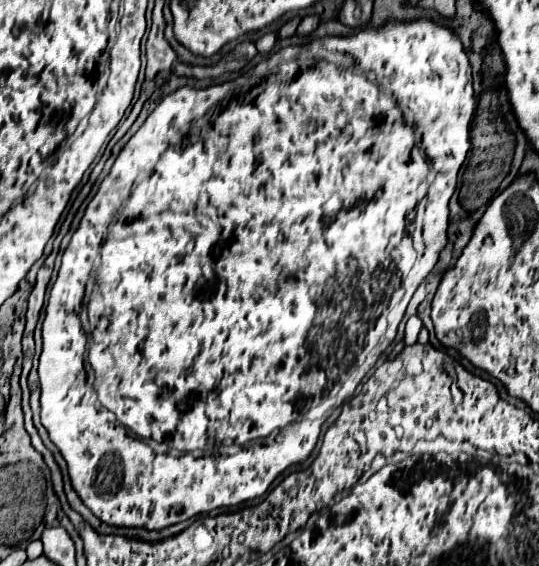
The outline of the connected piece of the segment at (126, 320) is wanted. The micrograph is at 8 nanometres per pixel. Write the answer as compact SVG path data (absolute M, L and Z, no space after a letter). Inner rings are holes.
M390 19L390 21L388 21L388 23L384 23L384 25L382 25L382 27L378 27L378 29L372 29L372 27L369 27L369 26L364 26L364 27L362 27L362 28L360 28L360 29L358 29L358 30L359 30L359 31L356 31L356 32L354 32L354 33L353 33L353 34L354 34L354 35L349 35L349 36L346 36L346 37L341 37L341 36L326 36L326 37L324 37L324 39L316 39L316 40L315 40L315 41L314 41L314 45L312 45L312 49L310 49L310 47L302 47L302 49L300 49L300 51L298 51L298 53L296 53L296 57L294 57L294 59L290 59L290 61L282 61L282 63L280 63L280 65L278 65L278 67L274 67L274 69L272 69L272 71L268 71L268 65L266 65L266 63L262 63L262 65L256 65L256 67L254 67L254 69L250 69L250 71L246 71L246 75L240 75L240 77L236 77L236 79L232 79L232 81L226 81L226 83L220 83L220 85L212 85L212 87L208 87L208 93L206 93L206 89L194 89L194 87L178 87L178 89L176 89L176 91L174 91L174 93L170 93L170 95L166 95L166 97L164 97L164 99L162 99L162 101L160 101L160 103L158 103L158 105L156 105L156 109L154 109L154 111L152 111L152 113L150 113L150 115L148 115L148 119L146 119L146 121L144 121L144 125L142 125L142 127L140 127L140 129L138 129L138 131L136 131L136 133L134 133L134 135L132 135L132 137L130 137L130 141L128 141L128 143L126 143L126 145L124 145L124 147L123 147L123 149L122 149L122 150L121 150L121 152L120 152L120 154L119 154L119 155L118 155L118 157L117 157L117 159L116 159L116 160L115 160L115 162L114 162L114 164L113 164L113 166L112 166L112 168L111 168L111 170L110 170L110 172L109 172L109 173L108 173L108 175L107 175L107 176L106 176L106 177L105 177L105 178L104 178L104 179L103 179L103 181L102 181L102 182L101 182L101 183L100 183L100 185L99 185L99 188L98 188L98 190L97 190L97 193L96 193L96 195L95 195L95 196L94 196L94 198L93 198L93 199L92 199L92 200L91 200L91 202L90 202L90 203L89 203L89 204L88 204L88 206L87 206L87 208L86 208L86 210L85 210L85 214L84 214L84 216L83 216L83 217L82 217L82 219L81 219L81 222L80 222L80 224L79 224L79 227L78 227L78 229L77 229L77 230L76 230L76 231L75 231L75 233L74 233L74 234L73 234L73 236L72 236L72 238L71 238L71 241L70 241L70 245L68 245L68 247L66 247L66 250L65 250L65 251L64 251L64 253L63 253L63 255L62 255L62 265L60 265L60 269L59 269L59 271L58 271L58 277L56 277L56 281L54 281L54 285L52 285L52 291L50 291L50 299L48 299L48 305L46 305L46 315L44 315L44 323L42 323L42 339L44 339L44 343L42 343L42 355L40 355L40 365L38 365L38 375L40 375L40 385L42 385L42 397L40 397L40 405L42 405L42 413L40 413L40 417L42 417L42 425L44 425L44 427L46 427L46 431L48 431L48 435L50 435L50 439L52 439L52 443L54 443L54 445L56 445L56 447L58 447L58 449L60 449L60 453L62 453L62 457L64 457L64 459L66 459L66 463L68 463L68 473L70 473L70 481L72 481L72 487L74 487L74 491L76 491L76 493L78 493L78 497L80 497L80 499L82 499L82 503L84 503L84 505L86 505L86 507L88 507L88 509L90 509L90 511L92 511L92 513L94 513L94 515L96 515L96 517L98 517L98 519L100 519L100 521L104 521L104 523L108 523L108 525L114 525L114 527L144 527L144 529L148 529L148 531L162 531L162 529L166 529L166 527L170 527L170 525L176 525L176 523L180 523L180 521L186 521L186 519L192 519L192 517L196 517L196 515L200 515L200 513L208 513L208 511L212 511L212 509L220 509L220 507L234 507L234 505L238 505L238 503L244 503L244 501L252 501L252 499L256 499L256 497L262 497L262 495L264 495L264 493L266 493L266 491L268 491L268 487L270 487L270 485L272 485L272 481L274 481L274 479L276 479L276 477L278 477L278 475L280 475L280 473L284 473L284 471L286 471L286 469L288 469L288 467L292 467L292 465L298 465L298 463L304 463L304 461L306 461L306 459L308 459L308 457L310 457L310 453L312 453L312 449L314 449L314 445L316 445L316 441L318 441L318 437L320 437L320 429L322 429L322 425L324 425L324 421L326 421L326 419L328 419L328 417L330 417L330 415L332 415L332 411L334 411L334 409L336 409L336 407L340 407L340 405L344 405L344 403L346 403L346 401L348 401L348 399L352 399L352 397L354 397L354 391L356 391L356 387L358 387L358 385L360 385L360 381L362 381L362 379L364 379L364 375L366 375L366 371L370 371L370 369L372 369L372 367L374 367L374 365L376 365L376 361L378 361L378 357L380 357L380 355L382 355L382 353L384 353L384 351L386 351L386 349L388 349L388 345L390 345L390 343L392 343L392 341L394 341L394 337L396 337L396 331L398 331L398 323L400 323L400 321L402 321L402 317L404 317L404 311L406 311L406 305L408 305L408 301L410 301L410 297L412 297L412 293L414 293L414 289L416 289L416 287L418 287L418 285L420 285L420 283L422 283L422 281L424 281L424 277L426 277L426 275L428 275L428 273L430 273L430 271L432 271L432 267L434 267L434 265L436 265L436 261L438 261L438 255L440 255L440 251L442 251L442 249L444 249L444 245L446 245L446 243L448 243L448 235L446 235L446 229L448 229L448 217L450 217L450 209L448 209L448 201L450 201L450 197L452 197L452 193L454 193L454 189L456 189L456 183L458 183L458 171L460 171L460 167L462 167L462 165L464 165L464 161L466 161L466 155L468 155L468 151L470 151L470 123L472 123L472 115L474 115L474 111L476 111L476 101L474 101L474 87L472 87L472 81L474 81L474 79L472 79L472 65L470 65L470 59L468 59L468 55L466 55L466 53L464 53L464 49L462 49L462 43L460 43L460 37L458 37L458 35L456 35L456 33L454 33L454 31L452 31L452 29L450 29L450 27L446 27L446 25L438 25L438 23L436 23L436 21L432 21L432 19L412 19L412 21L398 21L398 19ZM416 131L418 131L418 135L420 135L420 137L422 137L422 147L424 147L424 149L426 149L426 153L428 153L428 155L430 155L430 163L432 163L432 169L434 169L434 171L436 171L436 179L434 179L434 183L432 183L432 185L430 185L430 183L428 183L428 171L430 171L430 169L428 169L428 155L426 155L426 153L422 153L422 149L420 149L420 147L418 147L418 143L416 143ZM422 197L428 197L428 203L426 203L426 211L424 211L424 229L422 229L422 237L424 237L424 243L426 243L426 251L424 251L424 255L422 255L422 257L420 257L420 259L418 259L418 263L416 263L416 265L414 265L414 269L412 269L412 271L410 271L410 275L408 275L408 271L406 271L406 265L408 265L408 267L410 267L410 265L412 265L412 261L414 261L414 259L416 259L416 253L414 253L414 251L412 251L412 249L410 249L410 233L408 233L408 225L410 225L410 219L412 219L412 217L414 217L414 207L416 207L416 205L418 205L418 201L420 201L420 199L422 199ZM102 239L104 239L104 249L102 249L102 263L100 263L100 267L98 267L98 271L96 271L96 275L94 275L94 279L96 279L96 283L98 283L98 289L96 289L96 291L94 291L94 293L90 293L90 297L88 297L88 321L90 321L90 337L92 337L92 343L90 343L90 347L88 347L88 363L90 363L90 367L92 367L92 369L94 369L94 389L96 389L96 393L98 393L98 401L100 401L100 403L102 403L102 405L104 405L104 407L106 407L106 409L110 409L110 411L112 411L112 413L118 413L118 417L120 417L120 423L122 423L122 425L124 425L124 427L126 427L126 429L130 429L130 431L132 431L132 433L140 433L140 439L138 439L138 437L130 437L130 435L126 435L126 429L124 429L124 427L118 427L118 425L112 425L112 423L110 423L110 421L108 421L108 419L102 419L102 407L98 407L98 405L96 405L96 399L94 399L94 397L92 397L92 399L90 399L90 385L88 385L88 375L86 375L86 369L84 369L84 353L86 353L86 333L84 333L84 331L82 331L82 325L80 325L80 307L82 307L82 297L84 297L84 287L86 287L86 283L88 283L88 279L90 279L90 271L92 271L92 267L94 267L94 261L96 261L96 259L98 259L98 257L100 257L100 247L102 247ZM398 291L402 291L402 293L404 293L404 295L402 295L402 297L400 297L400 301L396 301L396 299L394 299L394 295L396 295L396 293L398 293ZM316 373L320 373L320 375L322 375L322 379L320 379L320 393L316 393L316 391L312 391L312 383L310 383L310 385L308 385L308 381L306 381L306 379L308 379L308 375L310 375L310 377L314 377L314 375L316 375ZM182 387L184 387L184 389L194 389L194 393L190 393L190 395L178 395L178 393L176 393L176 391L178 391L178 389L182 389ZM214 431L216 431L216 433L220 433L220 431L222 431L222 433L224 433L224 435L226 435L226 439L232 439L232 443L236 443L236 445L246 445L246 447L244 447L244 449L242 449L242 451L238 451L238 453L236 453L236 455L226 455L226 457L224 457L224 455L218 455L218 453L214 453L214 455L210 455L210 457L200 457L200 459L194 459L194 457L192 457L192 455L190 455L190 453L192 453L192 451L206 451L206 449L208 449L208 441L210 441L210 435L212 435L212 433L214 433ZM142 439L144 439L144 441L158 441L158 443L168 443L168 447L170 447L170 449L176 449L176 451L180 451L180 455L178 455L178 457L174 457L174 455L168 455L168 453L164 453L164 455L156 455L156 453L154 453L154 451L152 451L152 449L150 449L150 447L148 447L148 445L146 445L146 443L144 443L144 441L142 441Z

